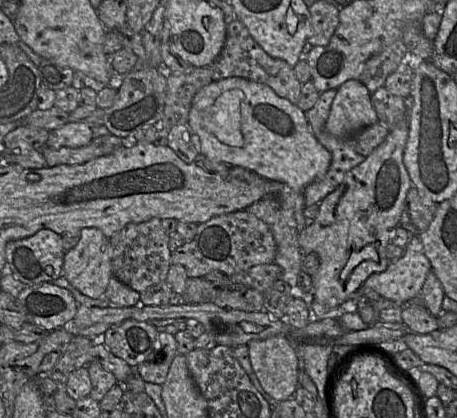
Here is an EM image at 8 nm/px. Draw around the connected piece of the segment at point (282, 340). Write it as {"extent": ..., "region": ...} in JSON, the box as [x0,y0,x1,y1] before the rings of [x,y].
{"extent":[247,336,299,401],"region":[[[287,336],[251,340],[247,344],[252,368],[262,388],[276,401],[292,398],[299,386],[299,360]]]}

